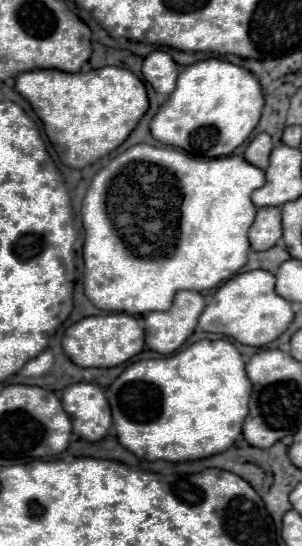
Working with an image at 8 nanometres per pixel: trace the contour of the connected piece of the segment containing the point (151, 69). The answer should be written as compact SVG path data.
M154 50L144 58L142 76L150 82L150 86L160 94L170 94L174 90L174 80L178 78L178 66L170 58L168 52Z

